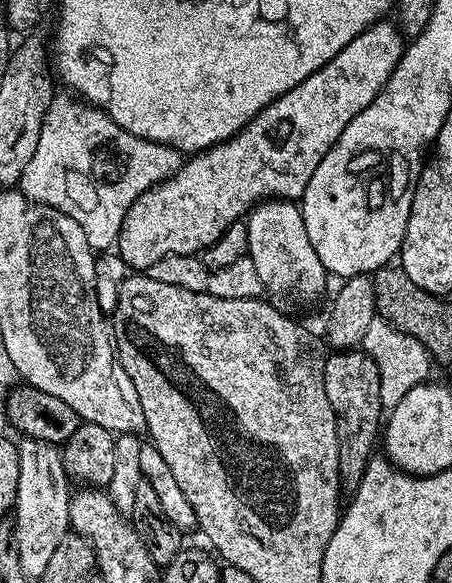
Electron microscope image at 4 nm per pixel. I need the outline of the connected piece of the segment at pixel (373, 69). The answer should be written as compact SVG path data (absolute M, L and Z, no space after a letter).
M387 21L376 22L364 33L360 33L352 41L348 41L348 45L344 45L344 49L340 49L340 53L336 53L336 57L332 57L332 61L328 61L319 71L312 73L312 77L300 81L300 85L288 89L288 93L276 97L276 101L272 101L263 111L256 113L256 117L252 117L252 121L248 121L248 125L244 125L244 129L240 129L236 132L231 139L226 139L222 143L217 143L215 147L210 147L207 151L191 154L189 158L183 162L182 166L179 167L177 173L169 175L163 183L155 183L154 186L148 188L146 192L134 202L132 209L128 209L128 213L124 217L122 228L118 234L116 251L117 254L121 255L122 260L126 262L127 266L130 269L145 269L156 261L160 261L160 257L168 257L168 253L198 255L205 251L208 245L212 245L212 241L216 241L216 237L220 237L220 233L224 233L224 229L228 229L228 225L239 222L251 208L263 202L263 200L301 200L304 189L308 189L308 181L312 181L312 173L316 173L316 165L320 165L320 161L324 161L328 149L332 149L332 145L336 145L340 133L344 133L344 129L348 129L348 121L352 121L352 117L356 117L356 113L360 113L360 109L368 109L368 105L372 105L376 93L380 93L380 89L384 89L388 77L392 77L392 69L396 69L396 65L400 61L404 50L404 36L393 22L386 22Z

